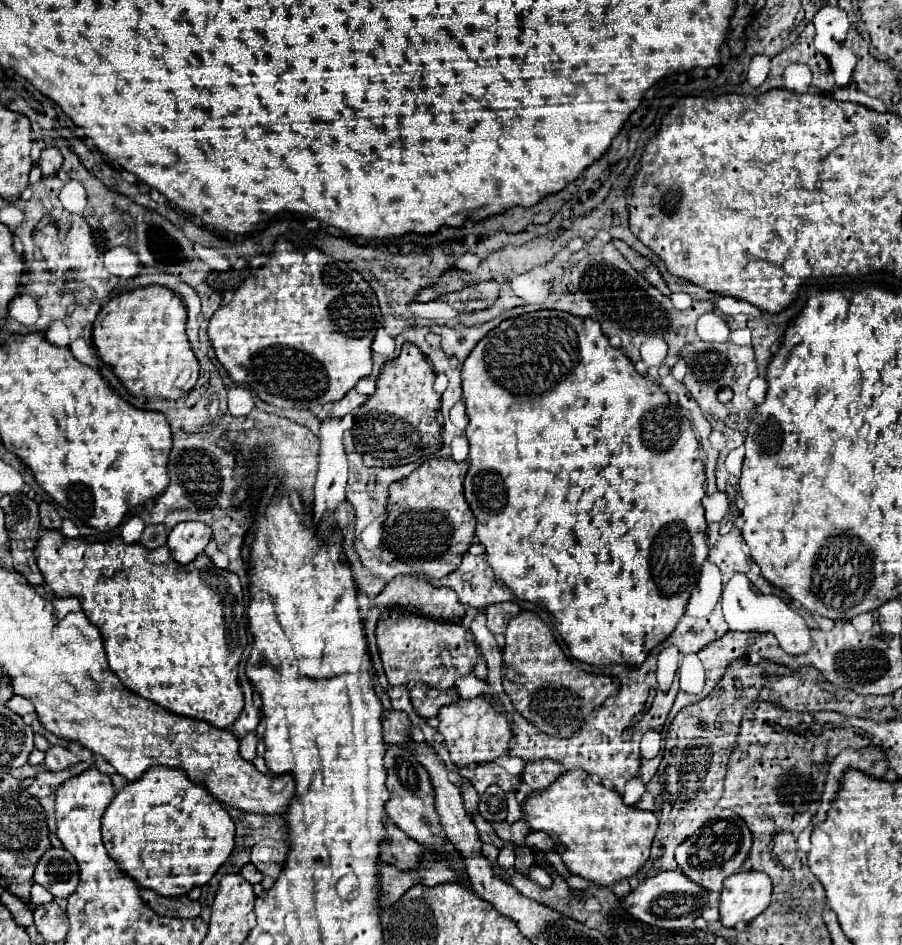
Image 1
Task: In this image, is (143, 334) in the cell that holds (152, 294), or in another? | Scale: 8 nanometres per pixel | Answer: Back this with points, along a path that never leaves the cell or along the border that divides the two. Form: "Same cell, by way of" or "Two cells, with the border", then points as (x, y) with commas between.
Same cell, by way of (142, 335)

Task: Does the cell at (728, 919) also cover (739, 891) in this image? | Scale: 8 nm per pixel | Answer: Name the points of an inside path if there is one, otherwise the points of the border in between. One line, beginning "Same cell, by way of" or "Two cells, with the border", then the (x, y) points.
Same cell, by way of (738, 905)

